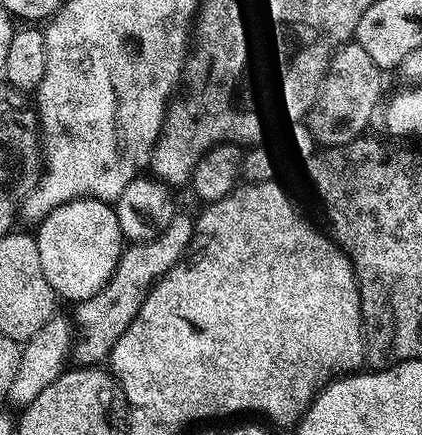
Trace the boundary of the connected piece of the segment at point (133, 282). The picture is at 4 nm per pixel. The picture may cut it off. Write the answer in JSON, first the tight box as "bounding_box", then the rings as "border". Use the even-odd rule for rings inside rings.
{"bounding_box":[70,214,194,366],"border":[[[175,214],[168,222],[168,226],[163,228],[156,238],[146,240],[143,244],[131,243],[123,247],[122,256],[114,271],[116,283],[104,285],[92,298],[77,301],[73,305],[70,358],[71,361],[74,360],[72,362],[75,365],[98,366],[109,357],[120,335],[124,334],[124,330],[128,330],[140,306],[144,306],[144,298],[148,298],[156,281],[186,252],[194,233],[194,221],[193,215]]]}

